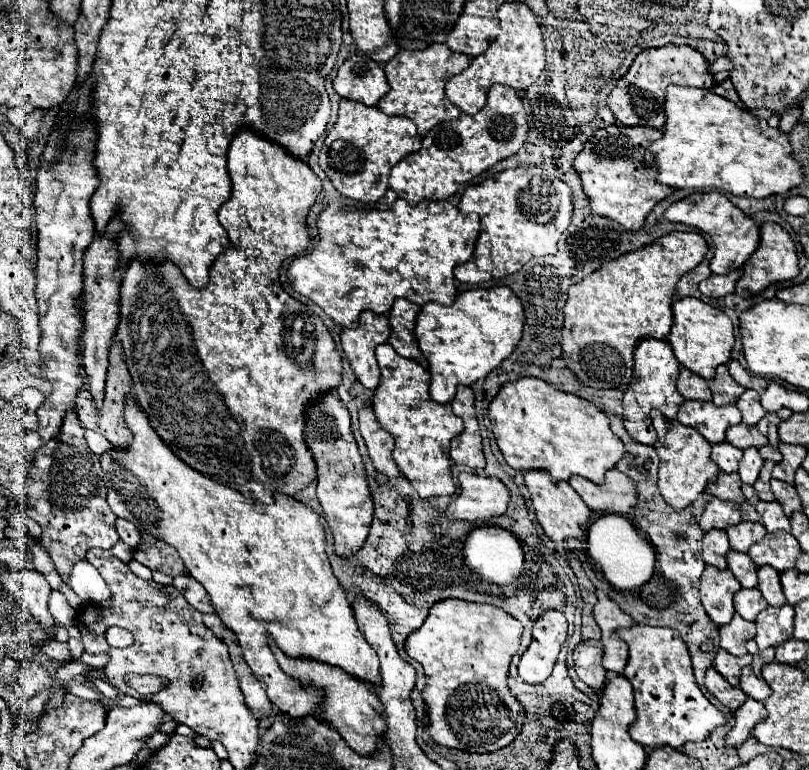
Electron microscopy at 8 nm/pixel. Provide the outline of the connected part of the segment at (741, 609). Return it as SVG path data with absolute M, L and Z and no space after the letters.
M740 589L734 595L734 607L738 615L742 615L748 621L754 621L756 615L766 607L766 599L758 589Z

